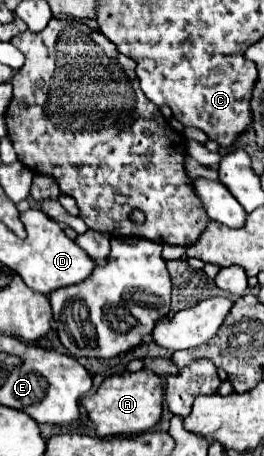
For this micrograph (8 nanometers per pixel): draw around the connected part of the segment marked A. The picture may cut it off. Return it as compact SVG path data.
M147 368L113 374L105 378L97 392L83 396L81 406L95 424L97 436L131 436L137 432L147 432L159 422L163 412L163 378Z

